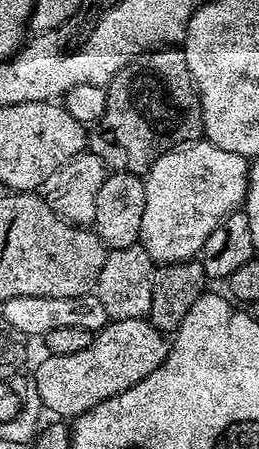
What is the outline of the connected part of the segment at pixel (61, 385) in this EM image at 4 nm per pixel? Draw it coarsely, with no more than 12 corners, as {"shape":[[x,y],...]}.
{"shape":[[147,318],[112,320],[78,354],[44,355],[35,392],[74,418],[165,362]]}

